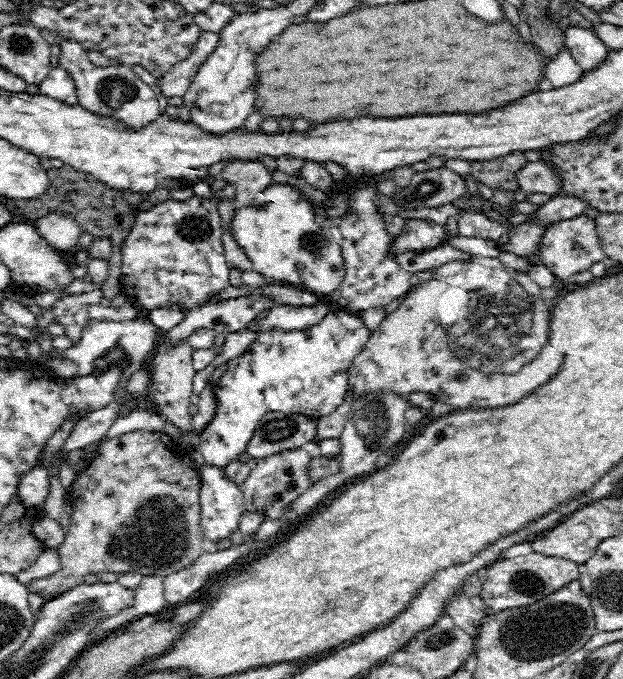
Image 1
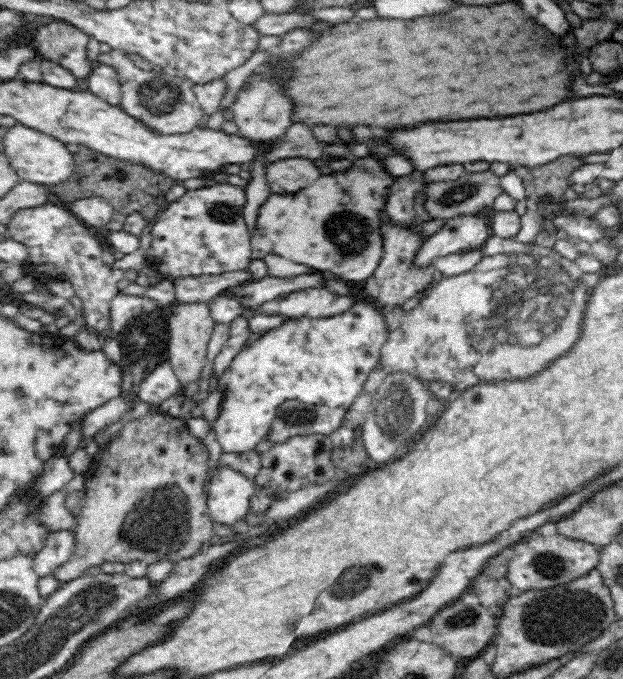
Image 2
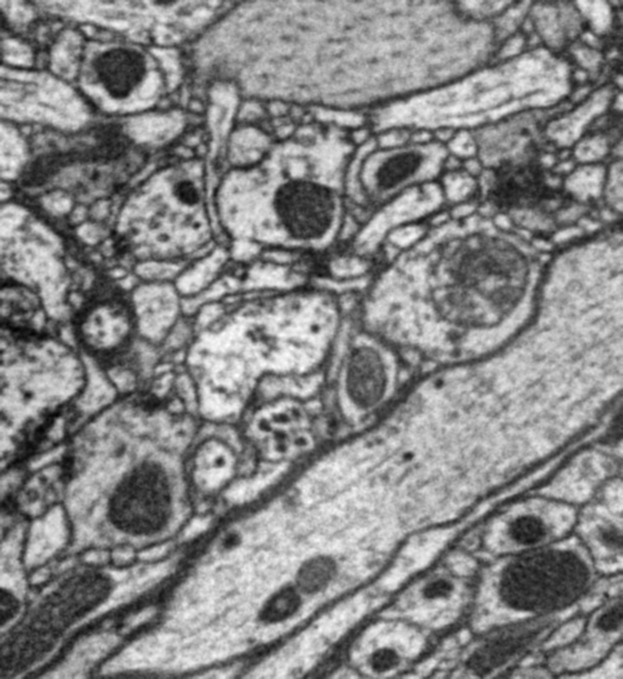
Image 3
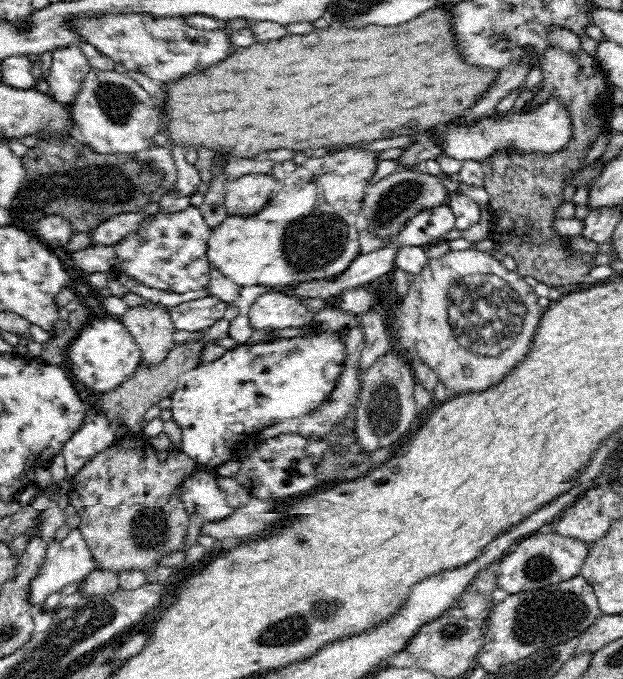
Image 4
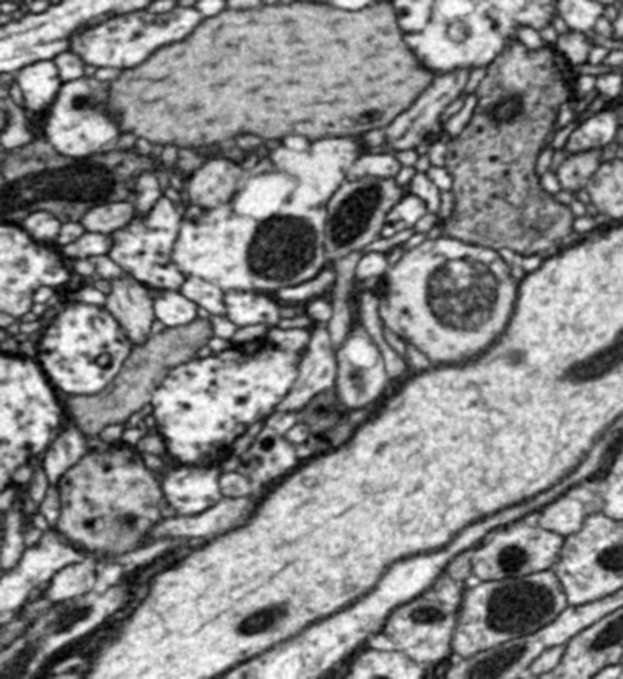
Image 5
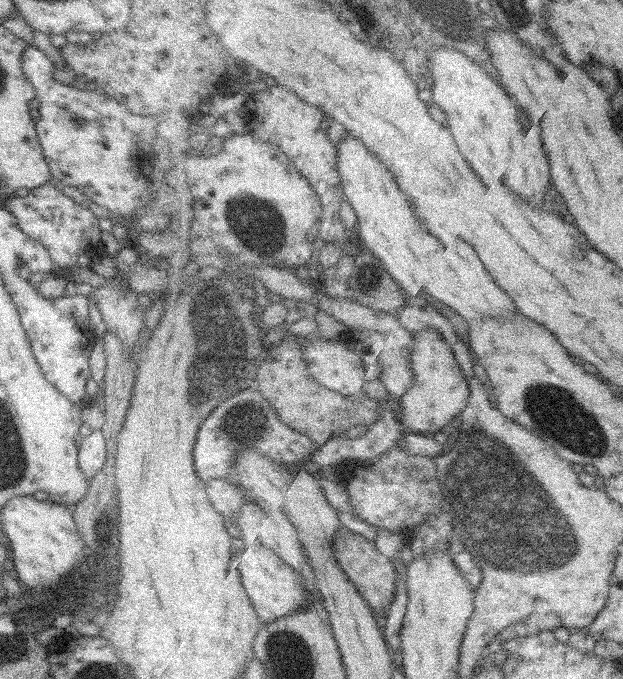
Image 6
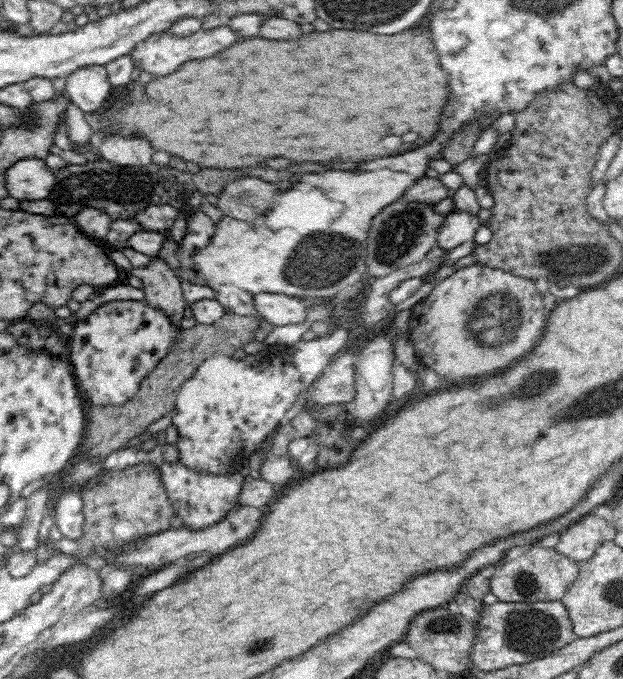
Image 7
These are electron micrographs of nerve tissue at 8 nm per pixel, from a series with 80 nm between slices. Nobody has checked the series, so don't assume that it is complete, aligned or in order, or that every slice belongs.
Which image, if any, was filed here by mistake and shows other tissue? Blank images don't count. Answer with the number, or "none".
6

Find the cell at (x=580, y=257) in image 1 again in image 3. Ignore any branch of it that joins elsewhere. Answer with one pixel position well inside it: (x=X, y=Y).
(x=587, y=182)

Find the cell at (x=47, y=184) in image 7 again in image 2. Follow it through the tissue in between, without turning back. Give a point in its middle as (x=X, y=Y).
(x=36, y=158)

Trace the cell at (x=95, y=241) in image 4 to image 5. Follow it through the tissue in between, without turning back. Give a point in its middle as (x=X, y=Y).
(x=104, y=218)

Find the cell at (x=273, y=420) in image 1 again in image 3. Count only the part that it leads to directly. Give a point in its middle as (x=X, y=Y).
(x=272, y=386)

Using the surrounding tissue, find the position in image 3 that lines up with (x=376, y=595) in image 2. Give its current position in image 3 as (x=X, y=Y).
(x=339, y=583)

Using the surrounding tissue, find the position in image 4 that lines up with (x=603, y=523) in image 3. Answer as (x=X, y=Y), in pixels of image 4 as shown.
(x=609, y=564)

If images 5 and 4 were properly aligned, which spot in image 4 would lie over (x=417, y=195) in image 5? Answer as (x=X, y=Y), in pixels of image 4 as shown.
(x=452, y=203)

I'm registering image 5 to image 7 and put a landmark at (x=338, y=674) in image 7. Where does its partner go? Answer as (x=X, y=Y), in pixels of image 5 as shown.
(x=321, y=664)

